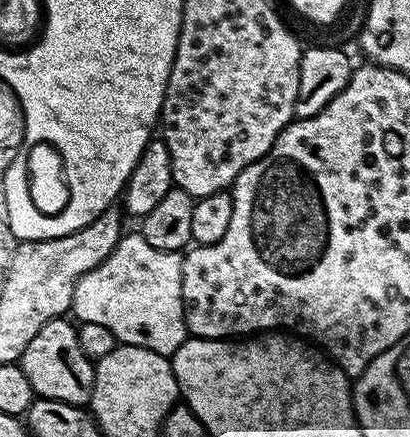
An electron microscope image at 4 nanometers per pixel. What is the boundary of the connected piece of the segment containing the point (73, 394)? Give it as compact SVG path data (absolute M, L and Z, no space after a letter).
M70 319L45 322L45 326L37 330L33 342L25 346L23 356L17 363L25 378L29 378L29 386L33 386L36 397L66 404L90 405L95 385L95 365L81 350L76 325Z

